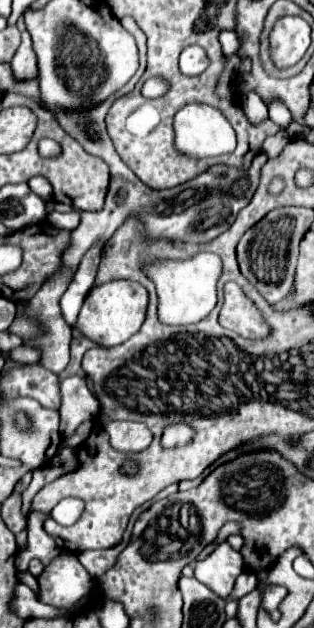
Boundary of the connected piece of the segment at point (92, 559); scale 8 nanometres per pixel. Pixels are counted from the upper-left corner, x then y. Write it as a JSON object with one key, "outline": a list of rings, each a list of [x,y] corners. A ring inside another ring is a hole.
{"outline":[[[128,536],[120,544],[106,548],[106,550],[84,550],[82,552],[82,566],[94,578],[100,578],[116,562],[116,556],[122,552],[122,548],[126,548],[126,544],[128,544]]]}

